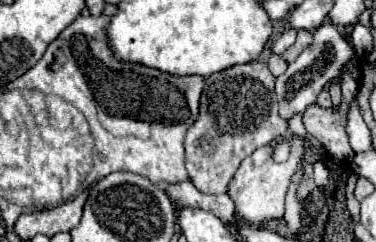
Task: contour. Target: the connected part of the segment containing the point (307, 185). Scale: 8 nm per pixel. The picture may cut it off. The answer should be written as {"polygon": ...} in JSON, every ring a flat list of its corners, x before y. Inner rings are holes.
{"polygon":[[304,164,302,182,300,182,300,188,298,188,298,198,304,200,310,193,316,188,316,184,313,180,313,165]]}

